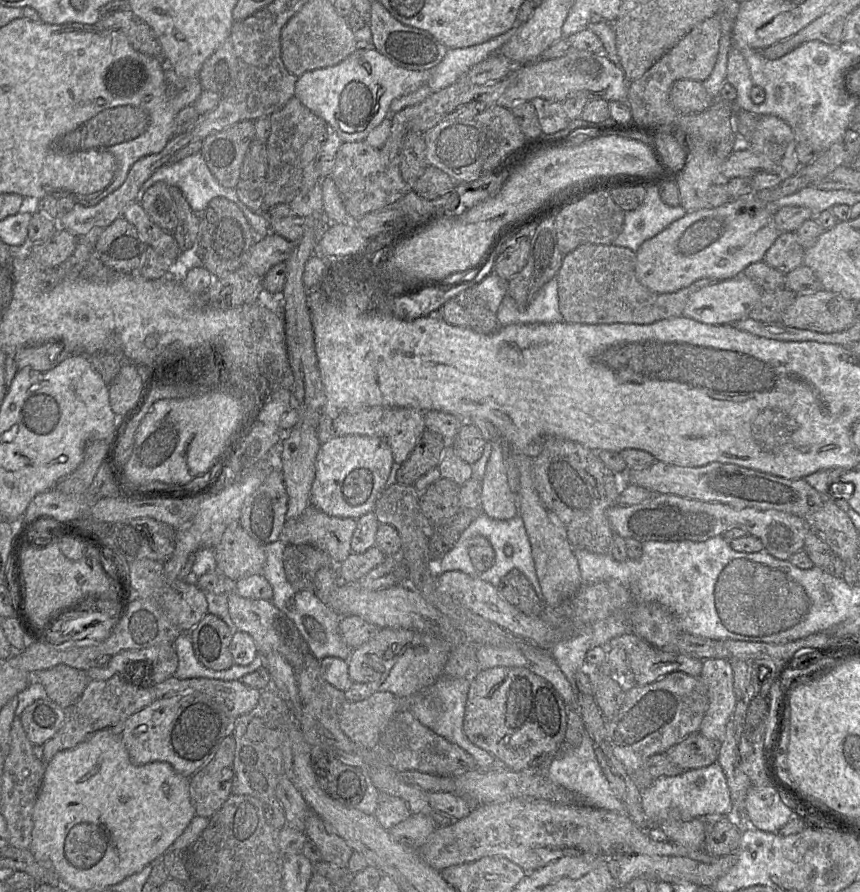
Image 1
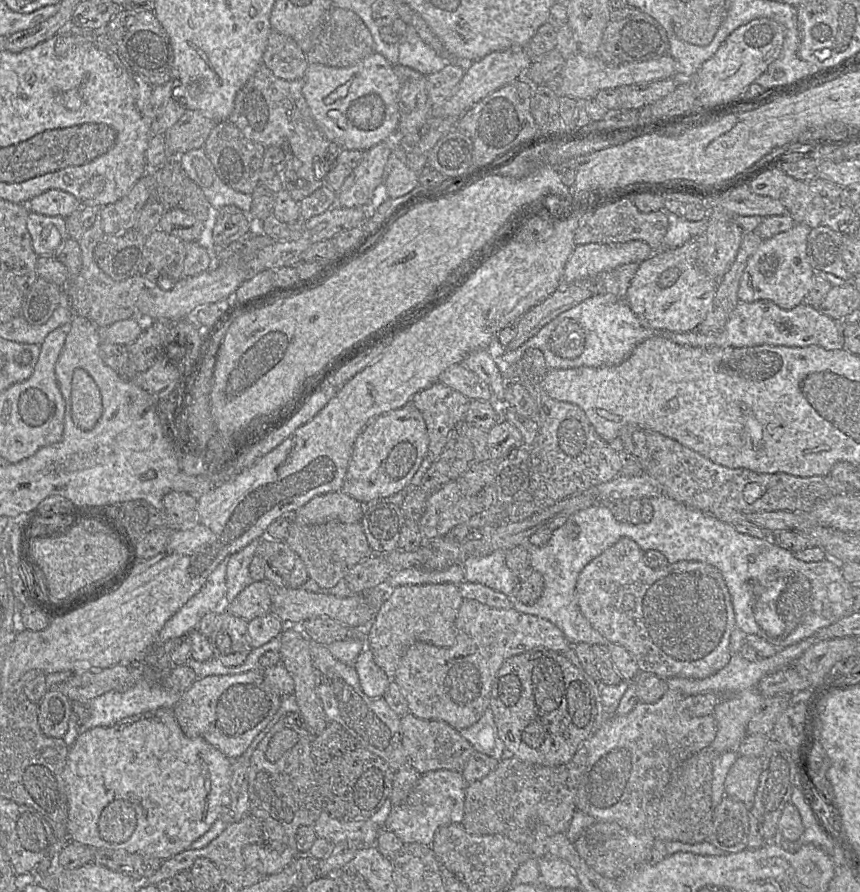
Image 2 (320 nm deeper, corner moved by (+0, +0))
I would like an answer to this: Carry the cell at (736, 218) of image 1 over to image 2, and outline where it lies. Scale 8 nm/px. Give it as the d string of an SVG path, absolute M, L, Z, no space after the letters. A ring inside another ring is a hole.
M699 238L677 248L663 248L642 261L632 278L625 301L641 325L656 333L697 330L705 319L715 296L718 280L697 265Z

